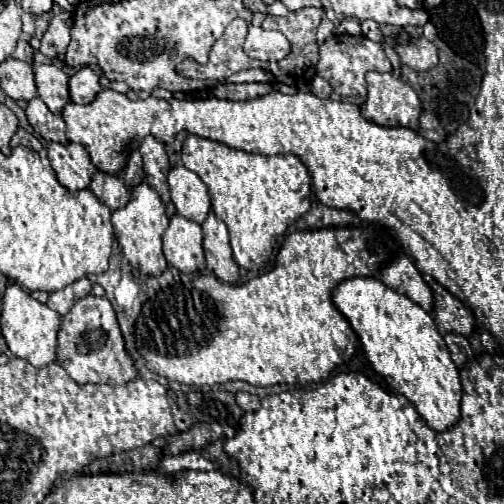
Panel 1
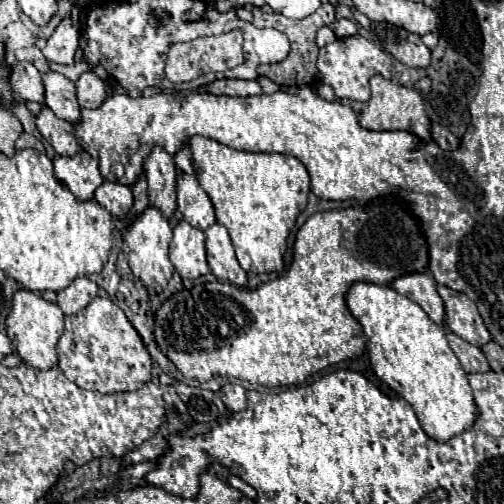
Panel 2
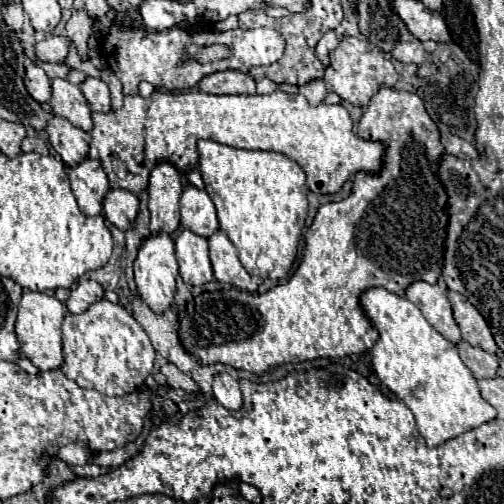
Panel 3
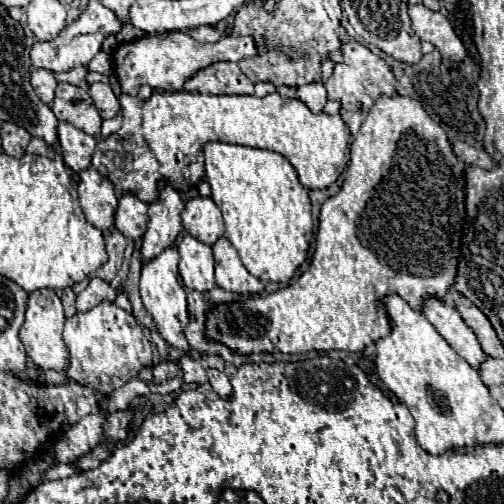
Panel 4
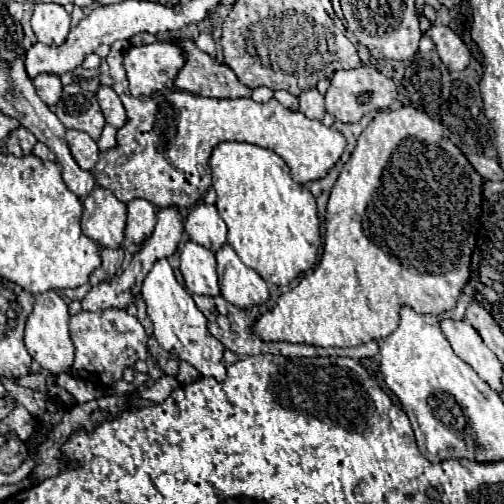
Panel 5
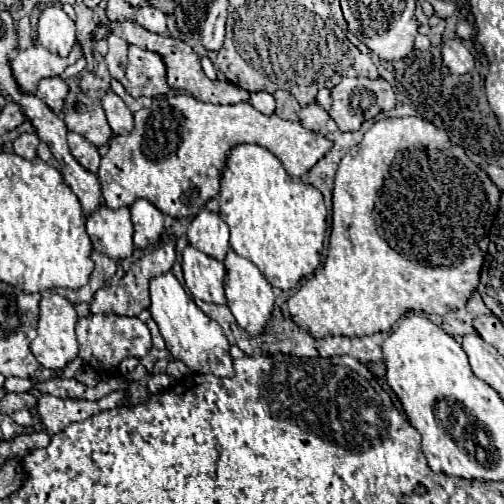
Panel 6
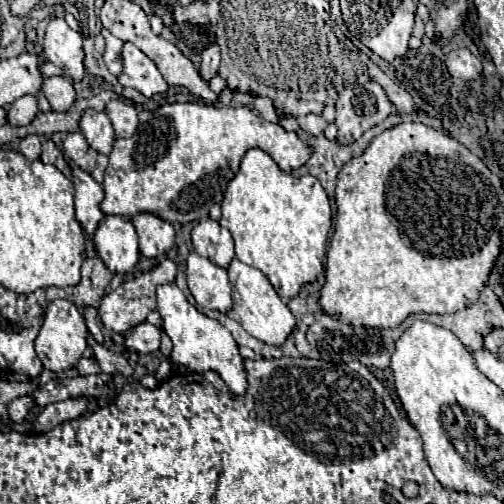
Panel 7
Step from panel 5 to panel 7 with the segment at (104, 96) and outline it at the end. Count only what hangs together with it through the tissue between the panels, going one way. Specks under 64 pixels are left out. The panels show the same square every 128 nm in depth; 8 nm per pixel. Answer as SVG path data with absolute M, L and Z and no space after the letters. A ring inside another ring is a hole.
M110 100L106 104L106 114L108 114L118 138L128 138L136 132L138 112L132 104L126 104L122 100Z

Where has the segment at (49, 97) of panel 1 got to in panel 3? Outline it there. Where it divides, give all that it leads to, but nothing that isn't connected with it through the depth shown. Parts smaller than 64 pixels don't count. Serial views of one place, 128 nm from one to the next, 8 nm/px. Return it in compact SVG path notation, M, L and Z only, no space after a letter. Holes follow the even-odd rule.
M54 78L50 106L52 106L52 114L70 120L76 128L82 128L84 132L92 130L92 118L90 118L92 112L76 84L64 78Z

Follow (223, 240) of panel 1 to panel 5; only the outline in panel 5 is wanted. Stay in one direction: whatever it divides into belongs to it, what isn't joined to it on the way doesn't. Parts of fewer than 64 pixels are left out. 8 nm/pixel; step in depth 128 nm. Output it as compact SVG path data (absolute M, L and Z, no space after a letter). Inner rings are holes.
M230 244L216 252L218 284L222 296L238 308L250 308L268 300L268 286L258 272L244 266Z

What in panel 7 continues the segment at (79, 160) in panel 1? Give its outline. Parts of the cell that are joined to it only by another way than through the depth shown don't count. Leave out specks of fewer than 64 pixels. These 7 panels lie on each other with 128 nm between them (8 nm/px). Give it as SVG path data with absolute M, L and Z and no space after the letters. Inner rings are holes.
M104 216L92 240L98 256L114 274L130 272L140 258L134 224L124 216Z

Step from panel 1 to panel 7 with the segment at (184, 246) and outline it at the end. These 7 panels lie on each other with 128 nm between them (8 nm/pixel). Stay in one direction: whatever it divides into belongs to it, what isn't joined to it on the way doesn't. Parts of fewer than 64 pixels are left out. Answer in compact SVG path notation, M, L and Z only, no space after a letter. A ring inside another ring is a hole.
M192 252L188 256L188 288L202 308L230 312L232 296L230 296L230 280L224 268L212 264L208 258Z

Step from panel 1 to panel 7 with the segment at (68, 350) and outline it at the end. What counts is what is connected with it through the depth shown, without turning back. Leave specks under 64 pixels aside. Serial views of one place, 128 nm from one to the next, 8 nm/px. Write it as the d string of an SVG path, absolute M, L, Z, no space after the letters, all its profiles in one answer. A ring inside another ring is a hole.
M148 322L136 324L124 334L126 350L140 352L140 354L152 354L158 350L158 346L160 346L160 328L148 324Z

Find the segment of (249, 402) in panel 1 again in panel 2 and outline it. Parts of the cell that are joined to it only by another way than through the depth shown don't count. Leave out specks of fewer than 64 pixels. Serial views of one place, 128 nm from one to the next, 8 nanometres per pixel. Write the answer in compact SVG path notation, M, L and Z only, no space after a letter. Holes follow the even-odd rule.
M226 384L222 390L224 396L224 404L228 404L228 408L232 412L240 412L244 408L248 408L248 398L246 398L246 390L238 384Z

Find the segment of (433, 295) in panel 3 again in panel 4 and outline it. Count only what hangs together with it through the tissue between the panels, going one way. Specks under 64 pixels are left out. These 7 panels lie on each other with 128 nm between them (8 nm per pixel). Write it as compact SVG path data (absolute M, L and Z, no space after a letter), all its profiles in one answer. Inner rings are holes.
M424 296L422 314L472 368L480 366L480 360L484 360L486 354L482 352L474 332L464 324L454 306L448 306L436 296Z

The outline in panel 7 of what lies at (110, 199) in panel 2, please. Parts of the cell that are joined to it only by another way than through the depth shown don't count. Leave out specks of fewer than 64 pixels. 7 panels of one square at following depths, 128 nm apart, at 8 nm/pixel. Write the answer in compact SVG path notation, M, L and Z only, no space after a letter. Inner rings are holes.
M138 212L132 218L138 232L140 254L146 258L160 258L174 246L174 228L170 222L150 212Z

